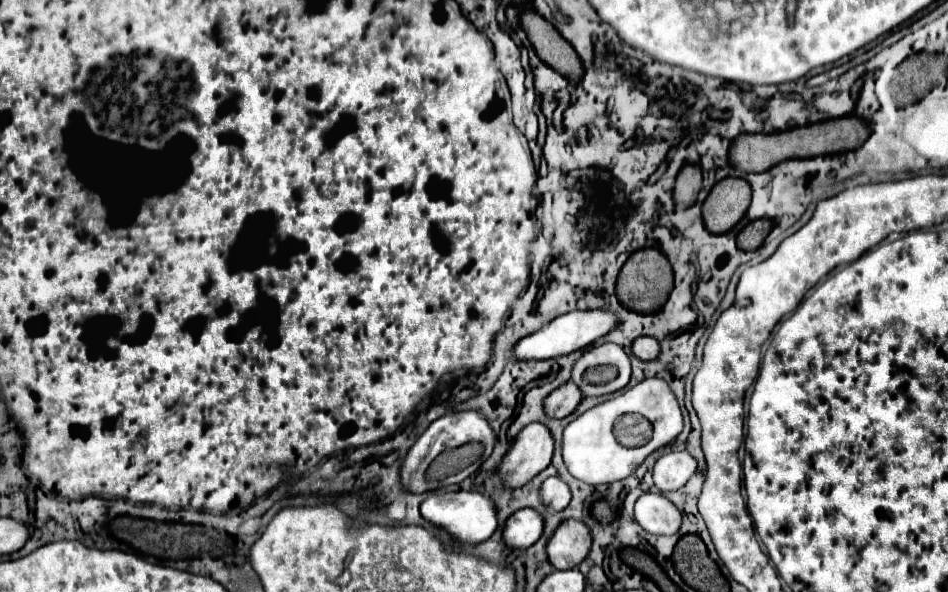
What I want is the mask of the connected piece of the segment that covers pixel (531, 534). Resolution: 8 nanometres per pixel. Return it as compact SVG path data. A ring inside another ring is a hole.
M533 508L517 510L505 524L505 530L503 530L505 544L511 548L533 546L543 534L543 528L545 528L543 522L545 520L541 518L541 514L537 514L537 510Z

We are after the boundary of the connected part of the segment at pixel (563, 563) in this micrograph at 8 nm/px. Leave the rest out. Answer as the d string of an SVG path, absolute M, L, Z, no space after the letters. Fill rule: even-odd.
M563 520L547 544L549 562L559 570L571 570L591 550L591 532L579 520Z

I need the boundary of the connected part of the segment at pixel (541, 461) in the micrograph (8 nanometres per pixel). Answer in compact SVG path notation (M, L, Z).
M541 422L525 426L499 466L503 484L513 488L527 484L533 476L549 466L553 458L553 446L555 440L547 426Z

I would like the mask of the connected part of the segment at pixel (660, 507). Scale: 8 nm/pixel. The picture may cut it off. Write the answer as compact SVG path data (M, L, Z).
M645 492L635 502L635 520L651 534L675 534L681 526L681 512L663 494Z

